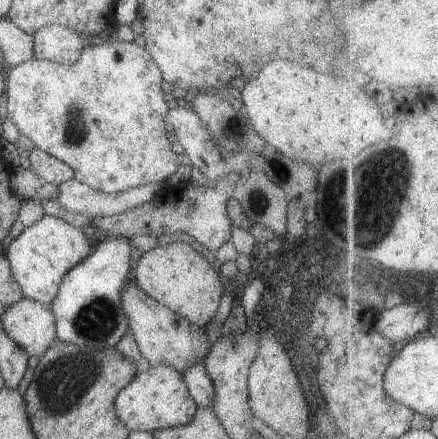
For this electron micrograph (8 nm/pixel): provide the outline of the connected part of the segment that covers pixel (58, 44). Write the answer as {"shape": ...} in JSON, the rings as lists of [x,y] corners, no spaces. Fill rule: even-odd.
{"shape":[[[46,25],[34,33],[33,57],[68,66],[79,59],[85,42],[68,27]]]}

